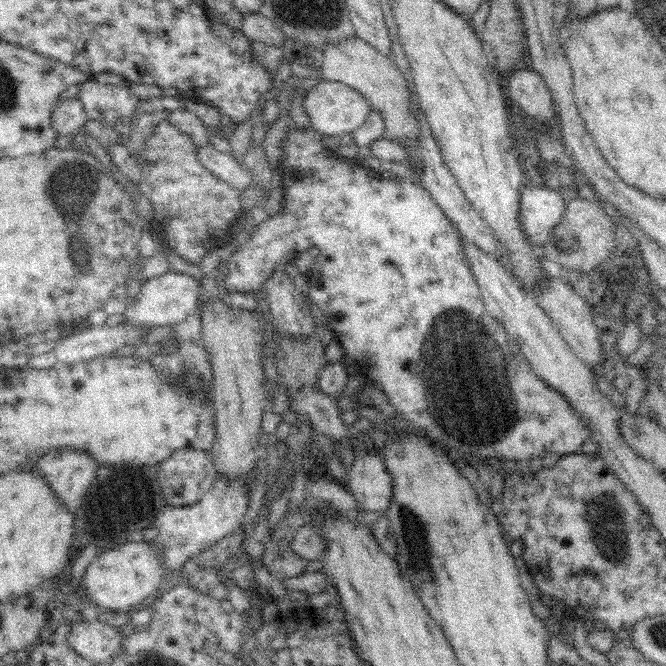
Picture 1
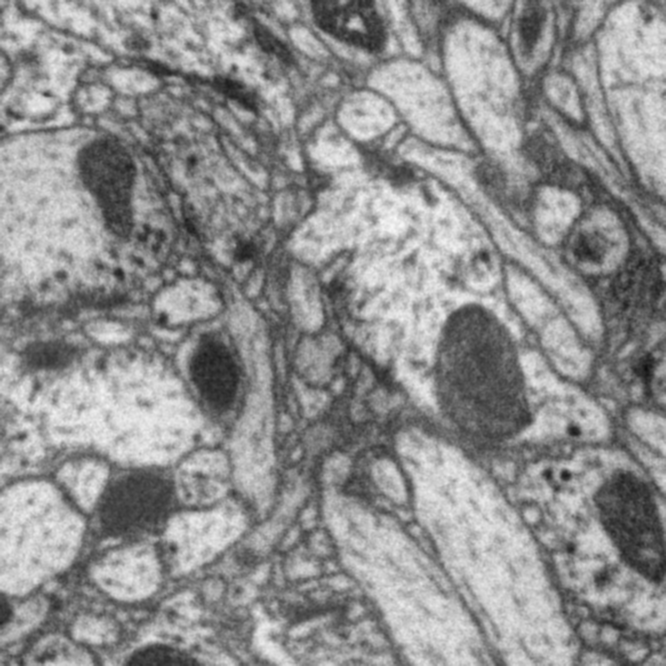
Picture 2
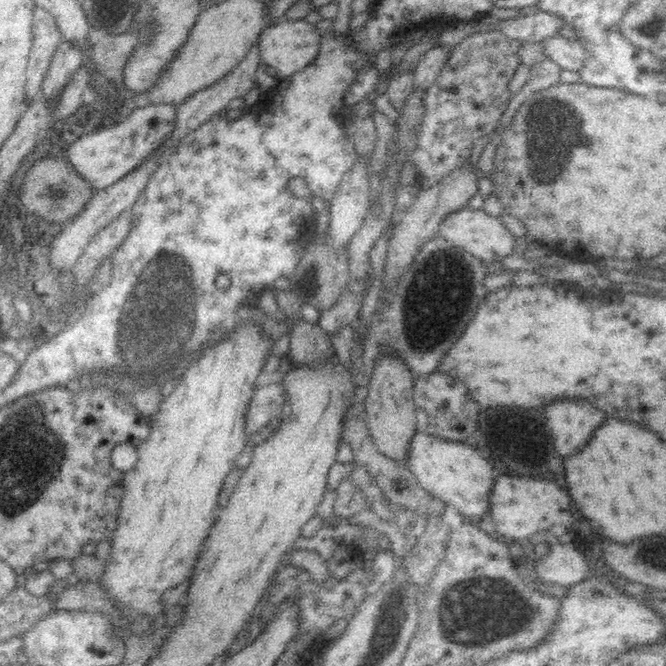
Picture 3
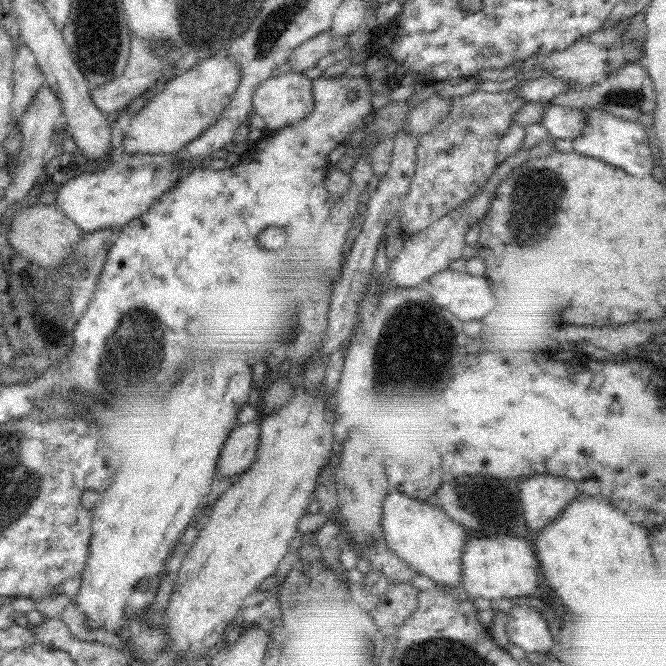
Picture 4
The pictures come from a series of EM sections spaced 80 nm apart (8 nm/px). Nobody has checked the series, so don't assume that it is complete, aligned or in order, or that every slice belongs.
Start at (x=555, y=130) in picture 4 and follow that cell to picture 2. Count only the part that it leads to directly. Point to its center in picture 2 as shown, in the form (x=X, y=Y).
(x=93, y=98)

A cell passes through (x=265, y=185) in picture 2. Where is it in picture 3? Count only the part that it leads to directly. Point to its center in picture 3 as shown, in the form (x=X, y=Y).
(x=427, y=71)

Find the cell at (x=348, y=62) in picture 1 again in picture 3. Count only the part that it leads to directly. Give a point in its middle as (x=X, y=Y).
(x=224, y=33)

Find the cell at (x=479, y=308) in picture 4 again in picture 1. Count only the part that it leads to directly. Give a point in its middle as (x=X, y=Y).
(x=168, y=300)

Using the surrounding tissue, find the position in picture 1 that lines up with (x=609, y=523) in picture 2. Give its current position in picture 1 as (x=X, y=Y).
(x=580, y=521)

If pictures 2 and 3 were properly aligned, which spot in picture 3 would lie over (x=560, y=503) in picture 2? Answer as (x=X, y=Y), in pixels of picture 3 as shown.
(x=90, y=445)

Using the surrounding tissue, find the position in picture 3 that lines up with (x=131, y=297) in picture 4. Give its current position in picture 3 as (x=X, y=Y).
(x=156, y=254)

